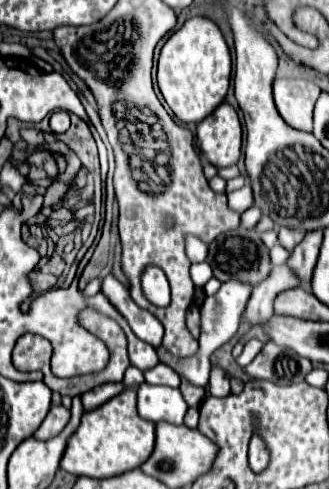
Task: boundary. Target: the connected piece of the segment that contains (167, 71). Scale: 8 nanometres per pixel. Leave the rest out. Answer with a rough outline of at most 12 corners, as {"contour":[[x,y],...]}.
{"contour":[[208,17],[164,43],[158,87],[182,123],[226,97],[232,57]]}

